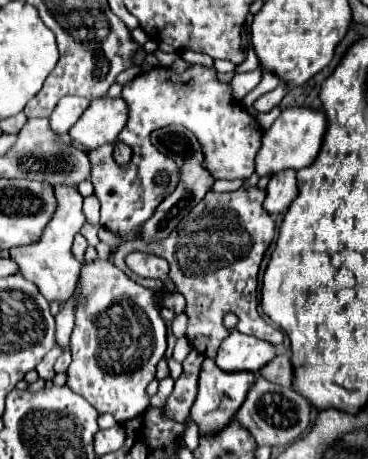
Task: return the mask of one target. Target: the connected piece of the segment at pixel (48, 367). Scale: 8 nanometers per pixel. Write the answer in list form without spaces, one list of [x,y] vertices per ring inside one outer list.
[[[54,346],[46,356],[44,356],[44,360],[36,366],[36,370],[38,370],[38,374],[40,374],[40,378],[44,378],[44,380],[50,380],[50,378],[54,378],[54,362],[58,360],[58,356],[64,352],[64,348],[62,346]]]

